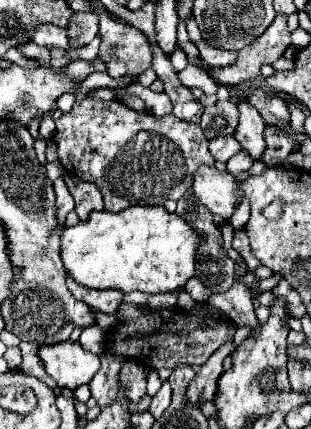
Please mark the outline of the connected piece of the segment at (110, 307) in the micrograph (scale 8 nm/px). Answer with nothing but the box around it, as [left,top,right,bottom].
[68,278,124,314]

